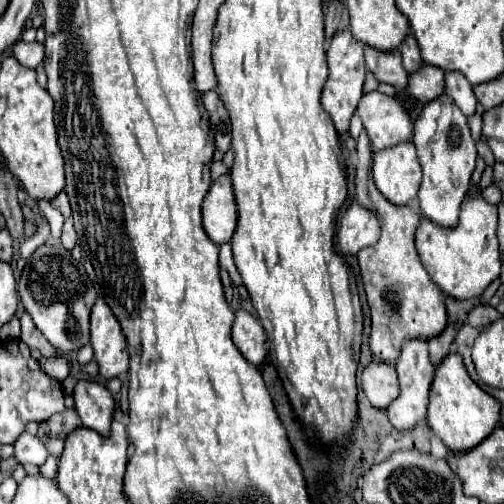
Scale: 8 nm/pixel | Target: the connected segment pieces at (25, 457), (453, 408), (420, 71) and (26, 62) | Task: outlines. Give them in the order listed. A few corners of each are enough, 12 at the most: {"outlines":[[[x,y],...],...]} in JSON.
{"outlines":[[[21,434],[13,444],[15,460],[41,466],[49,456],[35,436]],[[461,354],[435,370],[427,424],[451,452],[499,424]],[[421,64],[409,74],[407,92],[419,102],[443,94],[441,68]],[[20,39],[12,54],[26,68],[37,68],[44,59],[44,43]]]}

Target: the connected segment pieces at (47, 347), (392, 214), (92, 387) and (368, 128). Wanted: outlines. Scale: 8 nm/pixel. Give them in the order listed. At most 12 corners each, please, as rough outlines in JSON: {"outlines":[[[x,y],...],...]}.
{"outlines":[[[21,314],[21,340],[43,356],[59,352],[35,328],[31,314]],[[369,182],[379,242],[357,254],[369,348],[393,362],[405,336],[447,314],[413,238],[421,214]],[[95,380],[73,390],[83,426],[109,434],[113,396]],[[381,92],[357,106],[373,150],[405,142],[413,124],[403,106]]]}

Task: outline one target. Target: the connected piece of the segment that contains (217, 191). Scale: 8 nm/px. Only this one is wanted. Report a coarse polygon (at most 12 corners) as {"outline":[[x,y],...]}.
{"outline":[[231,176],[213,180],[203,200],[203,228],[217,246],[237,226]]}

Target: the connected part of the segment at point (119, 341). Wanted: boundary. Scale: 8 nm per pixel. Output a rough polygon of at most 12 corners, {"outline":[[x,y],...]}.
{"outline":[[105,300],[91,310],[91,346],[105,378],[123,376],[129,350]]}

